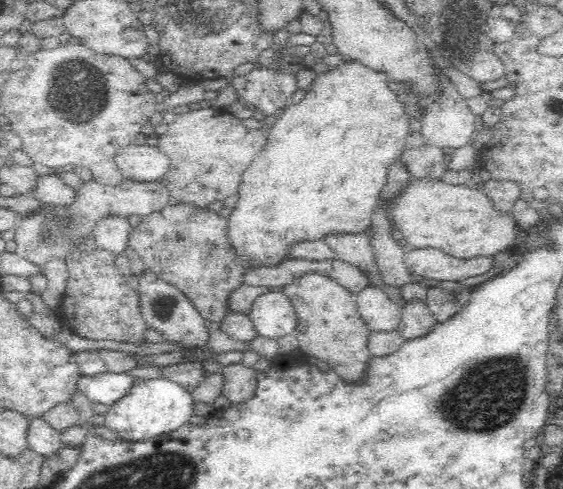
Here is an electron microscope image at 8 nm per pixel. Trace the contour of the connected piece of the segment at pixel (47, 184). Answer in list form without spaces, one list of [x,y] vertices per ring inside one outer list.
[[[42,174],[32,195],[53,206],[69,207],[77,201],[76,187],[55,174]]]

